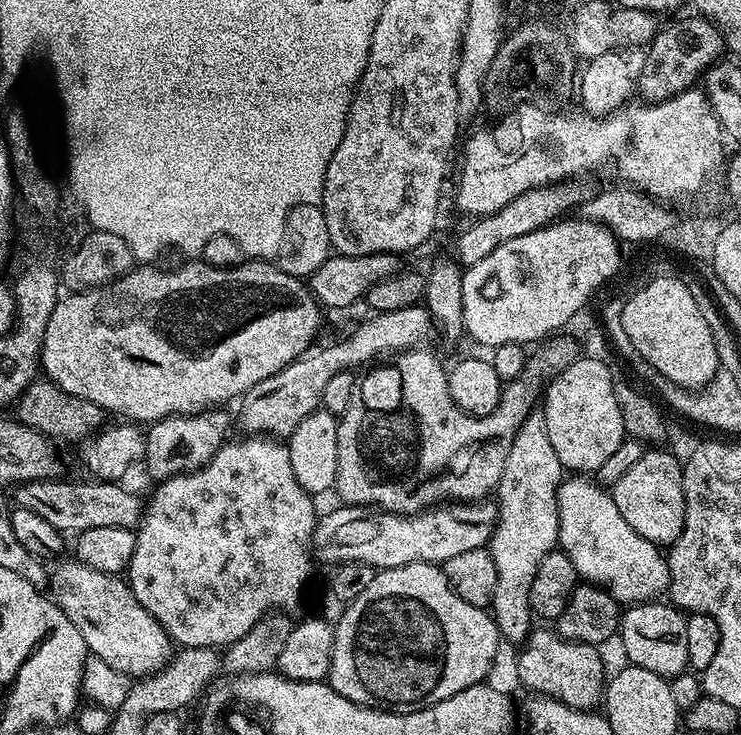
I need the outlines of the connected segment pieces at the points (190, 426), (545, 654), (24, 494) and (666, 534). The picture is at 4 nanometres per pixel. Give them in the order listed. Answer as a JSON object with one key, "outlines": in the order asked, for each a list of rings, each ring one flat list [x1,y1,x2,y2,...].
{"outlines":[[[224,410,197,412,190,416,167,416,155,421,149,428,152,429,146,432,142,464,148,467,153,481,159,482,184,472,196,472,208,462,225,439,228,416]],[[540,627,528,633,528,639,519,649,516,672,521,682,529,688,529,693,549,696,571,708,595,709,606,687,601,649,594,644,564,640,551,627]],[[49,478,47,480,32,480,30,483,17,485,14,496,16,504,24,509,32,510,45,518,55,529,62,534,79,534,86,530,94,530,103,526,120,526,133,529,142,518,142,500,123,490,123,485,111,481,85,480,86,482,58,482,59,480]],[[660,450,645,451,644,456,638,458,638,462,634,462,634,466,630,466,630,470,626,470,626,474,622,474,616,484,611,485,610,491,612,501,618,506,622,518,626,518,626,522,630,522,630,526,634,526,634,530,638,530,642,538,657,546,671,546,678,534,682,534,684,525,684,469,681,461,676,461,670,453,656,451]]]}

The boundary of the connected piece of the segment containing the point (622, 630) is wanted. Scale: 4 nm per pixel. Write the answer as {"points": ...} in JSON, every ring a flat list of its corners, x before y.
{"points":[[649,602,625,607,620,617,618,641,620,640,625,654,628,655,627,663,665,678,683,673,688,668,687,621,688,616,668,602]]}

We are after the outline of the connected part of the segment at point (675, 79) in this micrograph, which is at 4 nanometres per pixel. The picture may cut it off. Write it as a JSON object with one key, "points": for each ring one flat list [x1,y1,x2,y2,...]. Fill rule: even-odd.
{"points":[[692,14,689,20,674,21,665,29,663,27,660,31,657,31,655,39,647,45,646,51,643,53,643,55,645,54,644,65,641,66,640,72,638,68,638,96,640,92,641,101,657,104,682,94,688,88,693,87,703,77,704,73,723,57,720,55,725,55,725,52,724,38,709,20]]}

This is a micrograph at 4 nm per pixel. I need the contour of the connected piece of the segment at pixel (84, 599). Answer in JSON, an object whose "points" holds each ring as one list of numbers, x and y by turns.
{"points":[[75,558,63,560,55,565,56,569,51,569,51,595,74,624,74,630,82,634,89,653,102,658,106,666,114,666,114,670,129,678,150,676,166,667,174,655,174,642,162,625,134,598,127,579,94,571]]}

